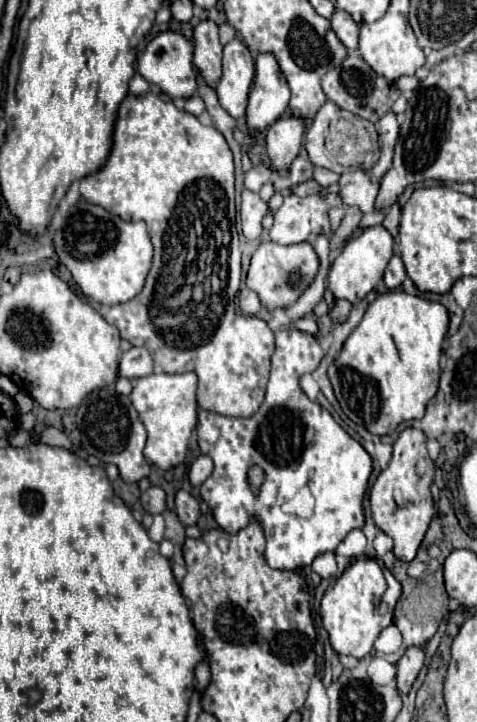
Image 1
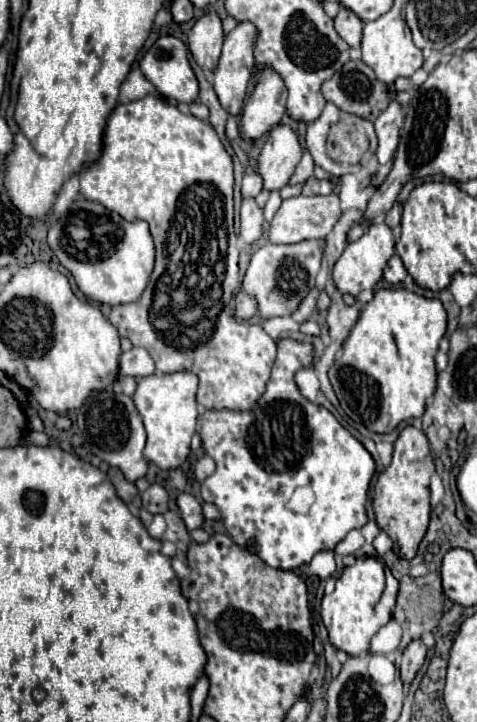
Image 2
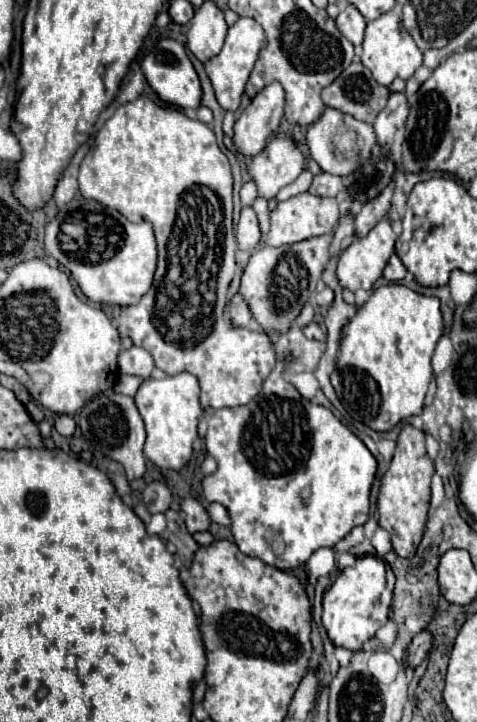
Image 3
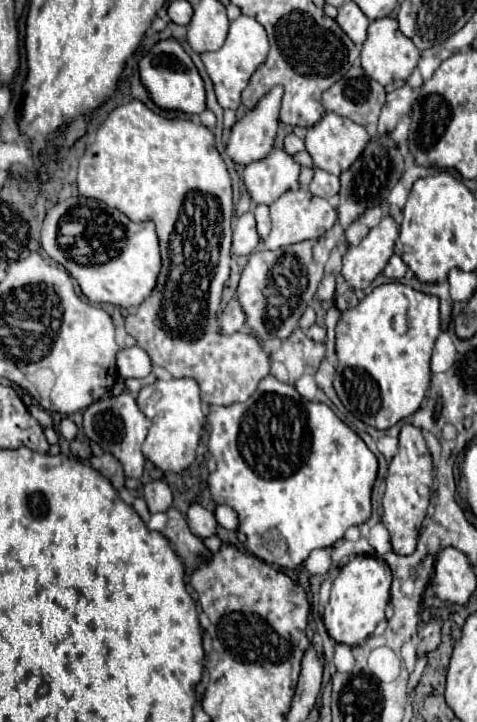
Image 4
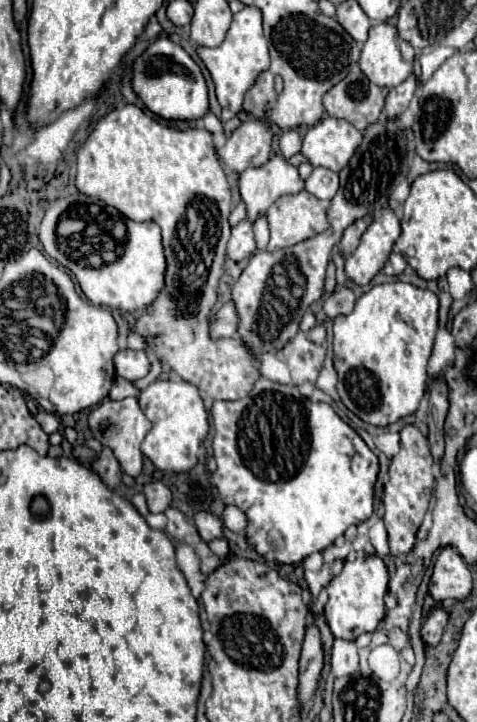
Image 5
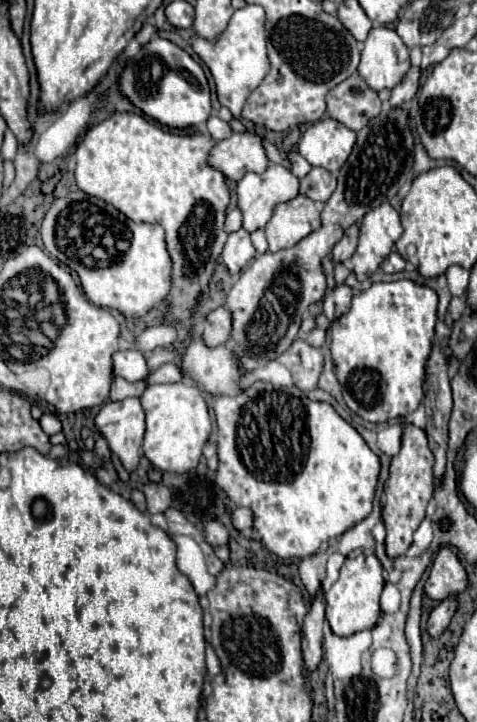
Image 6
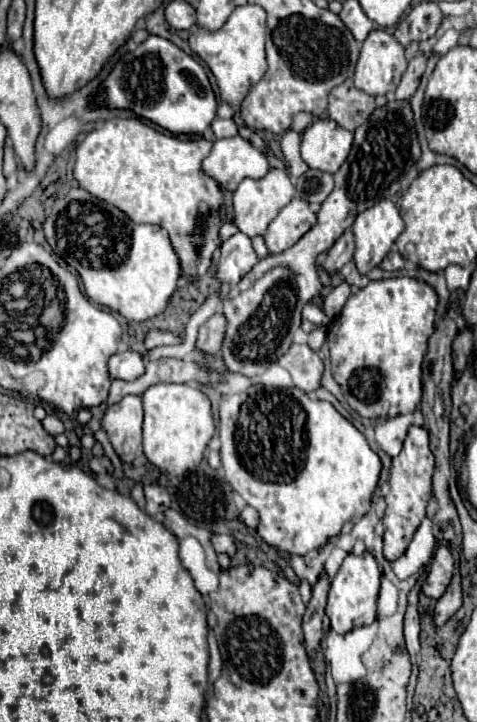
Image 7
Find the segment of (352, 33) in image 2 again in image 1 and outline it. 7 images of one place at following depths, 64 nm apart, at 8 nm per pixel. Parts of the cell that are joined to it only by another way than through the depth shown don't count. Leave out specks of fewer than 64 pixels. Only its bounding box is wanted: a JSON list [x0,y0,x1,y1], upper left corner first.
[330,10,360,50]

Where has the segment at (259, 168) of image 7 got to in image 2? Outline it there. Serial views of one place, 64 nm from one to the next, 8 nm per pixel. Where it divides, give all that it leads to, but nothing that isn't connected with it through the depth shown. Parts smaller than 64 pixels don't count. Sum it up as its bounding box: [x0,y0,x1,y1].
[240,68,288,144]

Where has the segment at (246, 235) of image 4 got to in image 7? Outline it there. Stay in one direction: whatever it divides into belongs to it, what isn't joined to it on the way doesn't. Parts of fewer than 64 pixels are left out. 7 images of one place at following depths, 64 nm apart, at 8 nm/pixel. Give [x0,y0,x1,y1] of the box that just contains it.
[216,232,258,284]

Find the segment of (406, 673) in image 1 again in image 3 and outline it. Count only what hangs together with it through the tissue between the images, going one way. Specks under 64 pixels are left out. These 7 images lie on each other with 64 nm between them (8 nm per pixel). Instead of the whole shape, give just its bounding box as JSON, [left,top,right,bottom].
[406,630,432,668]

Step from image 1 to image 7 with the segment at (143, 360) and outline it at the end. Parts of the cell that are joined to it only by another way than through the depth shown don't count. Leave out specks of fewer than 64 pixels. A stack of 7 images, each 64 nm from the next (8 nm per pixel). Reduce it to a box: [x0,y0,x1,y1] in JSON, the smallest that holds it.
[108,350,144,380]

